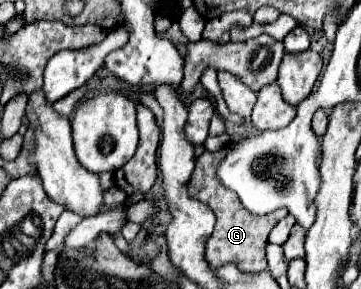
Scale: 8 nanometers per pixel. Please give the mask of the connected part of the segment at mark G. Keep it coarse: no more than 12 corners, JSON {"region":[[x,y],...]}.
{"region":[[227,146],[205,150],[189,196],[217,216],[205,244],[209,266],[267,268],[271,228],[289,212],[247,212],[217,180]]}

